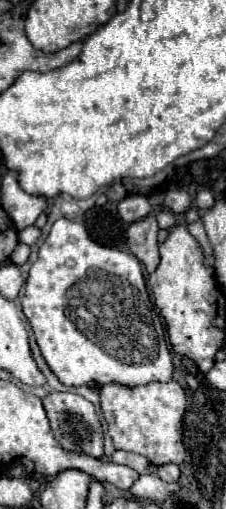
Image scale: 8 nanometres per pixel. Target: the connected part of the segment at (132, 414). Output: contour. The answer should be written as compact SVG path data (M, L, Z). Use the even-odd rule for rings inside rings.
M154 382L138 388L106 384L100 390L100 408L108 422L108 432L118 450L146 456L152 464L182 464L186 448L182 444L182 416L186 412L186 390L176 382Z

